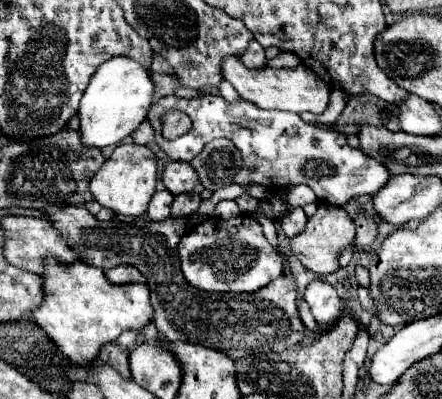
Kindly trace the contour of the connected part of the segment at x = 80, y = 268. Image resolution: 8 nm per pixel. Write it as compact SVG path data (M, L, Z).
M45 258L43 278L43 302L31 312L31 320L49 334L49 340L73 363L83 363L99 356L101 344L114 342L127 330L140 333L153 318L153 308L149 302L149 290L145 284L113 284L103 276L97 266L87 266L83 262L73 262L71 266L61 266L57 258Z

